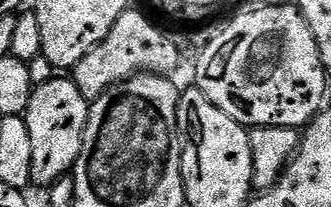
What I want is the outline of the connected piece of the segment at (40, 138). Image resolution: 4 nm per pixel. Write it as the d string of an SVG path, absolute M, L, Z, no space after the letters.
M68 77L51 79L46 85L33 90L30 105L23 117L30 129L34 152L32 183L35 186L47 189L75 168L86 133L89 106L89 100L78 93L78 85L74 85Z

